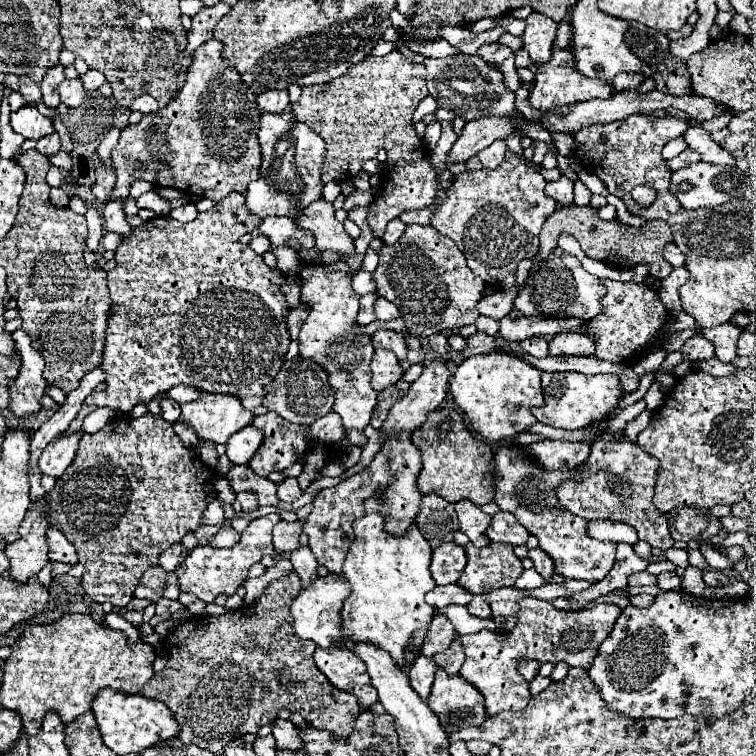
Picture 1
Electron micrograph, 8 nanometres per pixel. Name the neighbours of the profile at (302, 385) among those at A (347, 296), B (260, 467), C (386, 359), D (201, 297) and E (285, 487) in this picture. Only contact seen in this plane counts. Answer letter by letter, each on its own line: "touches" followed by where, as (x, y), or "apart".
A: touches (328, 376)
B: touches (287, 419)
C: apart
D: touches (274, 378)
E: apart

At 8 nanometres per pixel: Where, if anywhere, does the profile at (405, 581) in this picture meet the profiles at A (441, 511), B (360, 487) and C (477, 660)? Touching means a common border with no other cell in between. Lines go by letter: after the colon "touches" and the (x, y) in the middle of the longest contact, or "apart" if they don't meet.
A: touches (422, 536)
B: touches (383, 528)
C: apart

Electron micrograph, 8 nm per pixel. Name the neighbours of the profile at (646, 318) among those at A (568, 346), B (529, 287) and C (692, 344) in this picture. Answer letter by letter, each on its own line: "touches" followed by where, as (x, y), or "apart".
A: touches (591, 340)
B: touches (599, 301)
C: apart

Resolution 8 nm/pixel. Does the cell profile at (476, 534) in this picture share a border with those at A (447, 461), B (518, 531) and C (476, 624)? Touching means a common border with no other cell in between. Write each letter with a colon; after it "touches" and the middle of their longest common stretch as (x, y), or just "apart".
A: touches (470, 501)
B: touches (486, 530)
C: apart

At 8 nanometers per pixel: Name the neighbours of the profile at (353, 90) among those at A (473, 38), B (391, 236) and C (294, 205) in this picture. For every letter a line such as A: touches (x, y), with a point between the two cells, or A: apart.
A: apart
B: touches (386, 226)
C: touches (318, 135)

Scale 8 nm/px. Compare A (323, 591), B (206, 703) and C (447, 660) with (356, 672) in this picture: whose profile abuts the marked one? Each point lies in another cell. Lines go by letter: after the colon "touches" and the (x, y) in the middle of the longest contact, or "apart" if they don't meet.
A: touches (332, 644)
B: touches (331, 683)
C: apart

